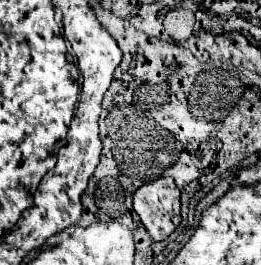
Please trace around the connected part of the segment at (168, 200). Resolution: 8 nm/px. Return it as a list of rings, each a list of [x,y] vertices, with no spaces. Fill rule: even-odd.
[[[161,177],[141,185],[133,193],[133,209],[155,243],[167,239],[181,223],[181,201],[175,181],[171,177]]]

